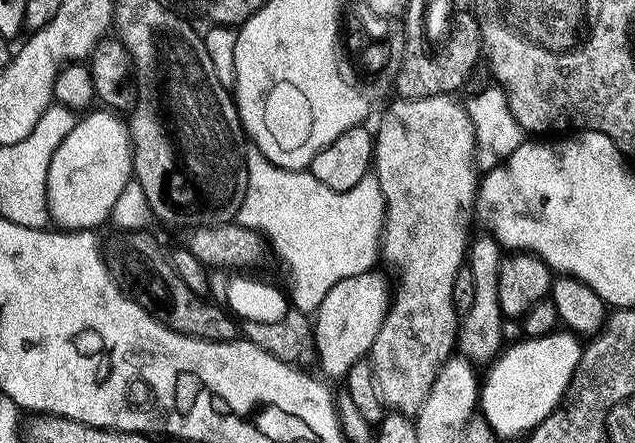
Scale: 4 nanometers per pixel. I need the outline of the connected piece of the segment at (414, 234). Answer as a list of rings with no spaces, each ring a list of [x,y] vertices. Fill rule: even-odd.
[[[453,95],[427,97],[427,98],[400,98],[394,99],[385,109],[385,114],[381,117],[381,122],[375,128],[375,140],[373,142],[373,164],[375,176],[379,187],[383,191],[385,200],[385,227],[381,239],[381,253],[383,261],[389,265],[401,265],[401,278],[391,293],[389,310],[383,319],[383,327],[379,327],[379,335],[375,335],[373,348],[369,350],[367,360],[372,363],[375,371],[375,383],[377,390],[381,393],[381,399],[386,406],[394,413],[408,413],[416,415],[421,410],[423,403],[431,395],[431,387],[437,378],[437,372],[443,367],[443,363],[451,356],[454,356],[457,343],[457,330],[459,328],[459,315],[455,311],[455,303],[451,299],[451,290],[455,288],[455,275],[463,268],[467,261],[467,250],[471,240],[469,233],[470,221],[475,211],[475,202],[477,200],[477,191],[479,188],[479,150],[473,124],[469,118],[468,108],[456,101],[457,97]]]

